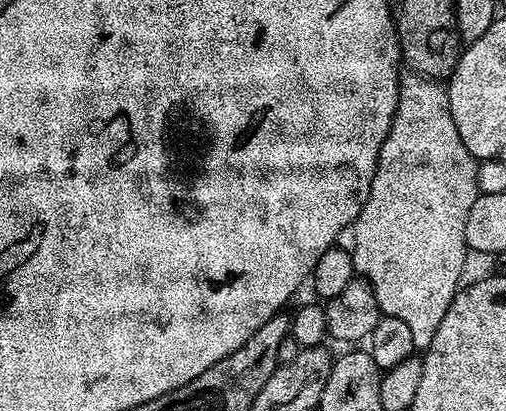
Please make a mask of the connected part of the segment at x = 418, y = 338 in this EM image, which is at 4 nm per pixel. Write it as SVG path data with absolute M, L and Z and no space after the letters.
M405 73L397 88L399 97L395 117L387 133L387 141L383 141L383 149L379 149L371 193L351 228L351 250L356 274L372 284L382 315L407 321L415 348L427 349L431 345L431 337L435 337L435 329L439 329L439 321L443 321L443 313L447 313L462 286L461 274L465 271L467 256L467 213L471 213L471 205L475 205L479 194L479 163L467 145L463 145L459 129L455 129L448 90L438 80L430 79L428 75Z

